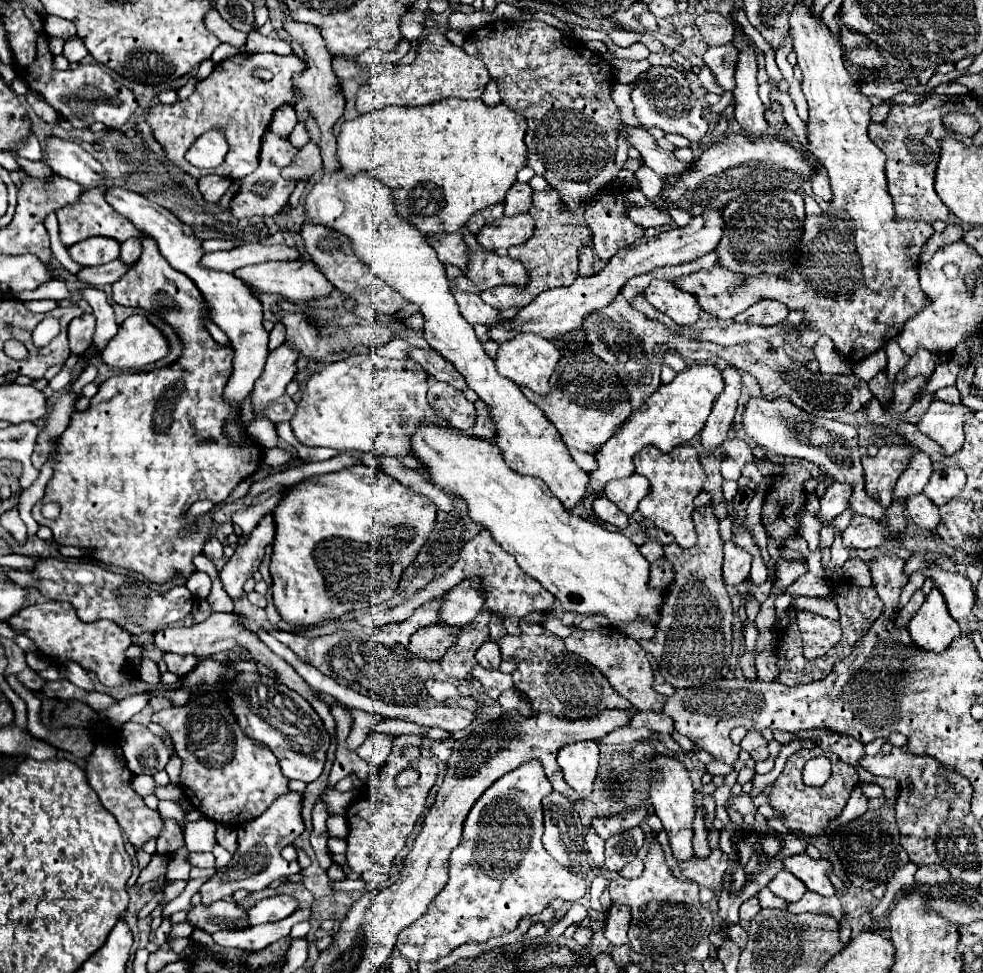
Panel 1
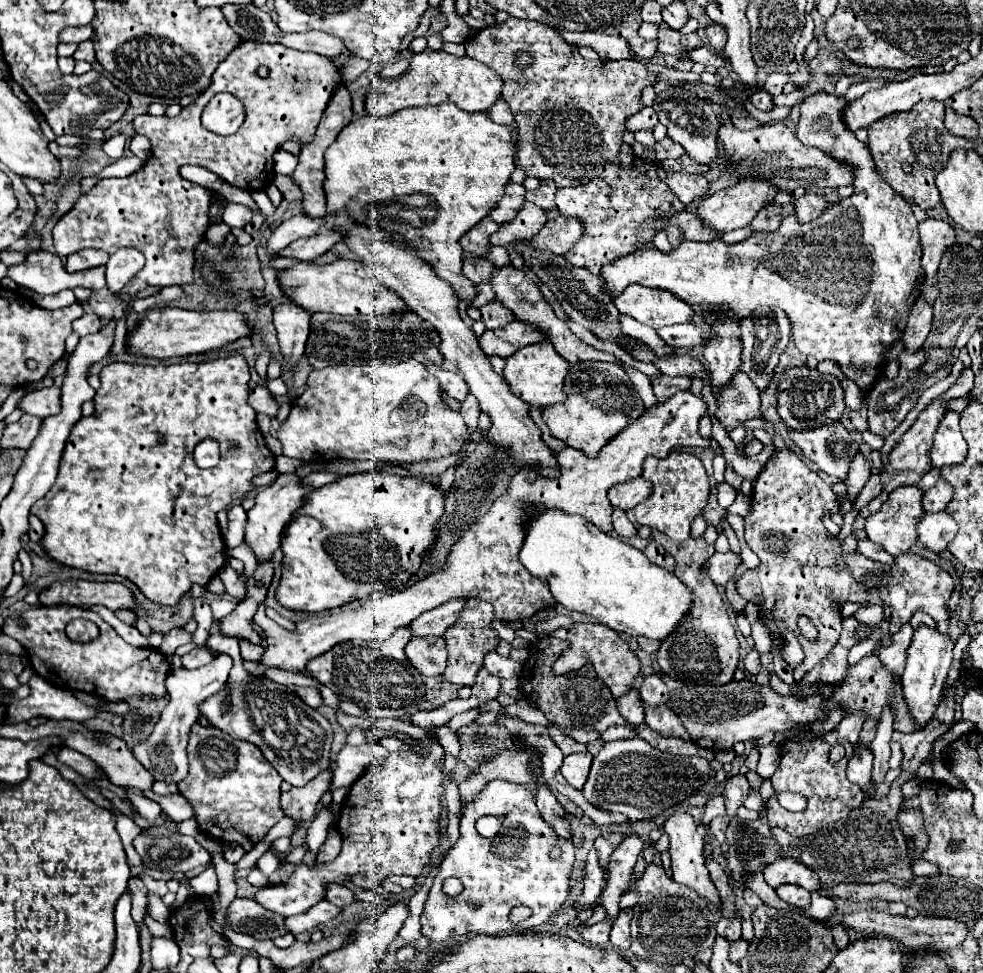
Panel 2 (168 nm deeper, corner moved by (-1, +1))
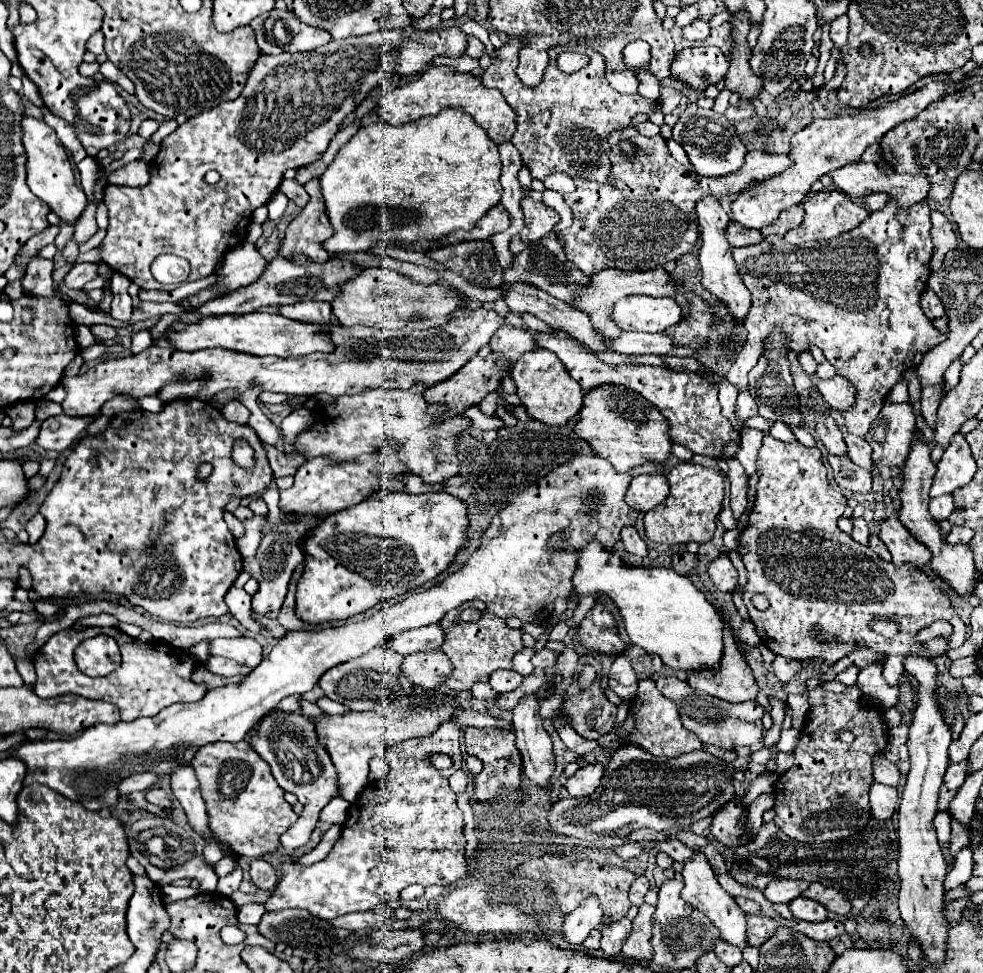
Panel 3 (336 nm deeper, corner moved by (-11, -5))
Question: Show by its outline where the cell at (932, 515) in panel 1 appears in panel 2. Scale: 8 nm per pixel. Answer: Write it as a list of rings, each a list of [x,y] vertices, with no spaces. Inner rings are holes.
[[[923,512],[917,524],[917,532],[919,532],[919,540],[927,548],[935,552],[943,552],[947,544],[955,538],[957,524],[947,512],[937,512],[937,514]]]

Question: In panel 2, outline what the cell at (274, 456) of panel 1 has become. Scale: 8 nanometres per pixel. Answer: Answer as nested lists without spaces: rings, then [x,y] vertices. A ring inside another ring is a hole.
[[[409,358],[399,364],[379,366],[335,366],[313,370],[307,378],[305,392],[291,404],[291,414],[279,426],[277,438],[283,444],[283,456],[303,462],[311,460],[387,460],[387,462],[423,462],[437,460],[451,452],[459,452],[467,426],[459,412],[441,400],[439,380],[425,364]]]

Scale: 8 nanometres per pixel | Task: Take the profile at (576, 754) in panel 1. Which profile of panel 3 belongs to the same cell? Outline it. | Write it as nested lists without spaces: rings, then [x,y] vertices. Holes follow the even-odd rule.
[[[587,764],[583,768],[579,768],[565,784],[569,796],[573,798],[585,798],[585,796],[591,796],[599,782],[603,778],[603,766],[601,764]]]

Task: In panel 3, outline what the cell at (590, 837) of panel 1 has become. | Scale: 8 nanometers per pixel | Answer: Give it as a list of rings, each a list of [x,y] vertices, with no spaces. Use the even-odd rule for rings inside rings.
[[[593,898],[587,900],[573,914],[565,916],[565,922],[563,922],[563,938],[569,944],[581,946],[583,940],[589,936],[589,932],[599,926],[599,916],[601,916],[601,908],[599,908],[597,900],[593,900]]]

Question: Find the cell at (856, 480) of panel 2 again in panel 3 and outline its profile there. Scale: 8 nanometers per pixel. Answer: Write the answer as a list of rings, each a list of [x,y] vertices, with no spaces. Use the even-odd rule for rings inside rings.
[[[845,434],[845,444],[847,444],[847,454],[849,454],[849,458],[851,458],[857,466],[861,466],[861,468],[865,468],[865,470],[875,468],[873,460],[871,460],[871,446],[867,444],[867,440],[857,438],[857,436],[853,436],[853,434]]]

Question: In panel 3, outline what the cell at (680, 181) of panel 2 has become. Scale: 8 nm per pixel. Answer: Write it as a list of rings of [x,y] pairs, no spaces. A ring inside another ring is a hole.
[[[707,196],[697,202],[697,216],[699,216],[699,226],[701,226],[701,238],[703,238],[703,246],[699,248],[699,264],[701,264],[701,272],[703,272],[701,284],[715,298],[719,298],[723,304],[727,304],[727,308],[731,310],[737,324],[743,324],[743,318],[747,316],[747,312],[751,308],[751,294],[747,292],[745,284],[741,282],[741,276],[737,274],[731,246],[725,238],[725,226],[729,226],[729,216],[721,208],[719,200],[713,196]]]

